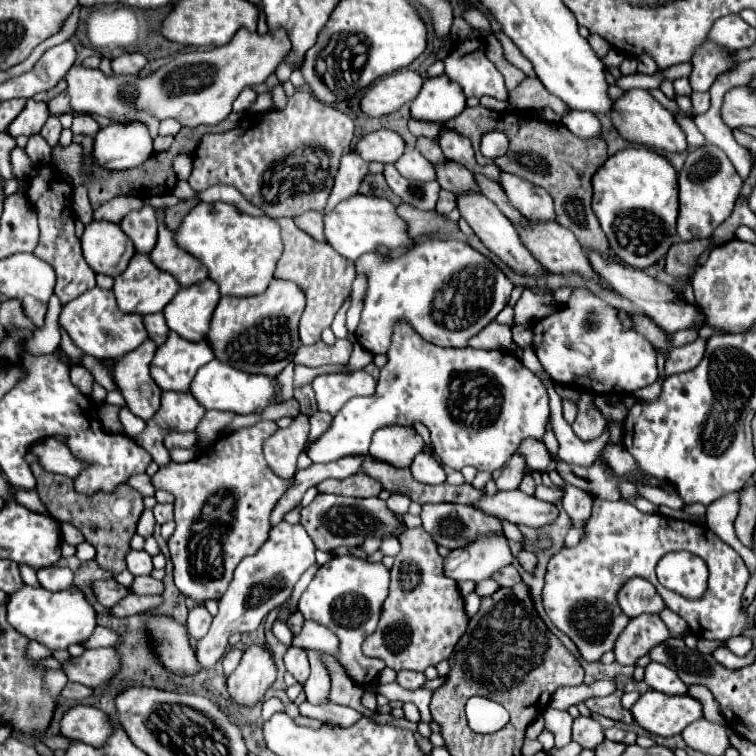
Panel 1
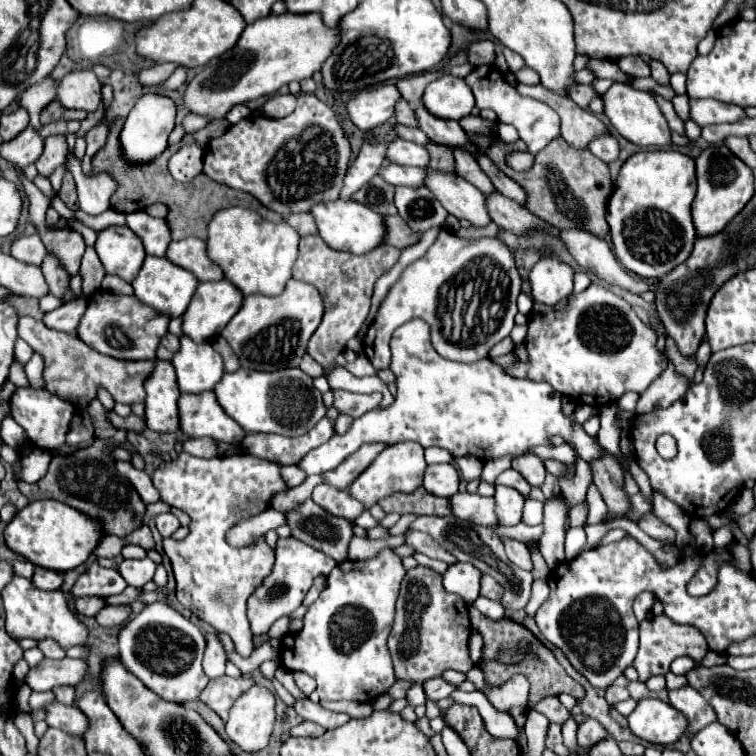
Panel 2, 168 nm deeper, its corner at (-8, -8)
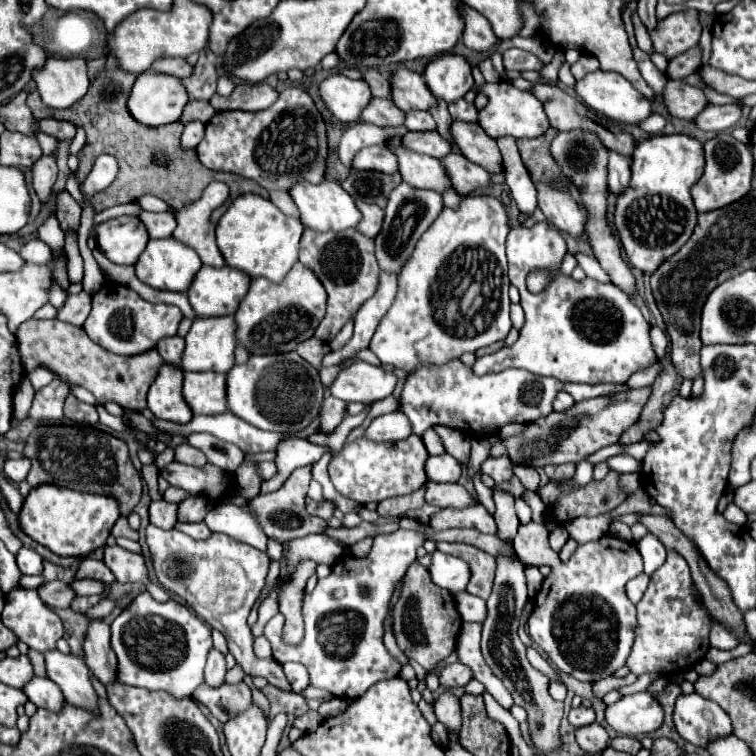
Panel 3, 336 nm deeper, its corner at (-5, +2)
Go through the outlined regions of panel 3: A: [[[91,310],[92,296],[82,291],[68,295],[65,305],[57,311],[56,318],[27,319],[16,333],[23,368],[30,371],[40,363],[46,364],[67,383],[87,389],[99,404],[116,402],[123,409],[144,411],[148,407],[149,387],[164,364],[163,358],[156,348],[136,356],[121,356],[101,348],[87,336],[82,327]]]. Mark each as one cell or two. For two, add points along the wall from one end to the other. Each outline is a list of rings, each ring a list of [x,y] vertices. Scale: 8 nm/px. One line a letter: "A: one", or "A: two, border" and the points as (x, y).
A: two, border (56, 317), (69, 323), (81, 327)

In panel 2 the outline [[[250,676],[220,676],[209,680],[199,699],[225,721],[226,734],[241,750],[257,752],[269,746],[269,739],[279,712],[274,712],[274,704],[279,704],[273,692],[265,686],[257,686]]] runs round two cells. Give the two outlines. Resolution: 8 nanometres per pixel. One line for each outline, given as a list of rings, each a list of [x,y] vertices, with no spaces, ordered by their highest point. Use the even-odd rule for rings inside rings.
[[[223,675],[209,680],[206,688],[200,693],[199,699],[212,708],[222,720],[227,721],[232,704],[240,697],[240,694],[255,685],[254,681],[250,676]]]
[[[252,685],[240,694],[225,721],[225,732],[230,740],[250,753],[268,747],[279,715],[274,712],[276,703],[279,701],[275,694],[265,686]]]

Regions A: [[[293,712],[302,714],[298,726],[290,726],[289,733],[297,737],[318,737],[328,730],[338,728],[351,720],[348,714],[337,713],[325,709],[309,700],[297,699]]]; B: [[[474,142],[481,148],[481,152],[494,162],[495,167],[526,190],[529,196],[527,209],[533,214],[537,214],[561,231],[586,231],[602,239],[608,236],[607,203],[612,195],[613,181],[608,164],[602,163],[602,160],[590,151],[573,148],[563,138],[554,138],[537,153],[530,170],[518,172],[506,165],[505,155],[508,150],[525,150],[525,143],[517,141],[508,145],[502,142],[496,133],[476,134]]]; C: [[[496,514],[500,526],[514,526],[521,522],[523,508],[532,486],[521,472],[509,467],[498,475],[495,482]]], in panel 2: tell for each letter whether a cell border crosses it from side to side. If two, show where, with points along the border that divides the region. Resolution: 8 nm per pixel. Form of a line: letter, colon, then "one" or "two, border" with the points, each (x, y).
A: two, border (300, 720), (314, 721), (320, 724), (326, 731)
B: one
C: two, border (495, 485), (511, 486), (526, 498)

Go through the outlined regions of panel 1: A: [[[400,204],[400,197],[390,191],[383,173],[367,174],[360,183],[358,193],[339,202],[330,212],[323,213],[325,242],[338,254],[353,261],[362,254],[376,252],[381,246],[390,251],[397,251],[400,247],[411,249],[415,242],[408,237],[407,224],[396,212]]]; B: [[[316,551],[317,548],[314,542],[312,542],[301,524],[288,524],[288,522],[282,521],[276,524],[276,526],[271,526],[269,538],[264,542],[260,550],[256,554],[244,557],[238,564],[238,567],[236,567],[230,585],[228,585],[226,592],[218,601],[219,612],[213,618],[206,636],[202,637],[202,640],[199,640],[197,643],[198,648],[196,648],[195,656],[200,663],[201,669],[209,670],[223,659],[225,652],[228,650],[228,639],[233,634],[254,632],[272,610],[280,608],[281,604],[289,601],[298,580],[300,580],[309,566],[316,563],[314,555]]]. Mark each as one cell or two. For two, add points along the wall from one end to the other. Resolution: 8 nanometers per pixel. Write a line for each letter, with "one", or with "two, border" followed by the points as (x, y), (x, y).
A: two, border (358, 193), (385, 197), (395, 207)
B: one

